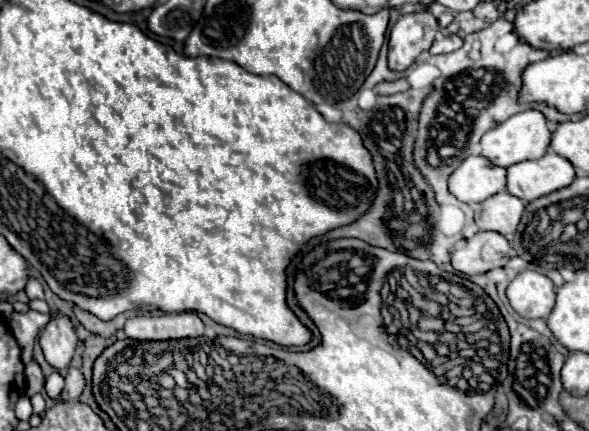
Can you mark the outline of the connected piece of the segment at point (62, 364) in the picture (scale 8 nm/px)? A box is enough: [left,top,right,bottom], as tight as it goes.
[39,316,77,368]

